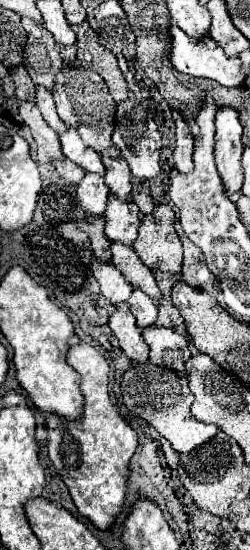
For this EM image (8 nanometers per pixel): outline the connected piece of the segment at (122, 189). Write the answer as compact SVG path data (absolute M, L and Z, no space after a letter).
M102 157L102 163L106 167L106 185L110 187L110 193L116 195L116 199L130 199L130 187L132 187L132 175L130 175L130 167L128 163L120 157L120 159L110 159L110 157Z

